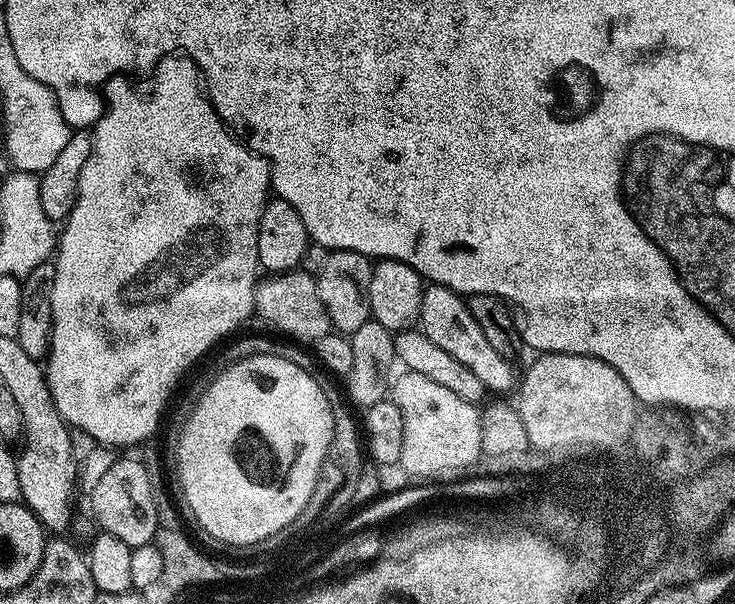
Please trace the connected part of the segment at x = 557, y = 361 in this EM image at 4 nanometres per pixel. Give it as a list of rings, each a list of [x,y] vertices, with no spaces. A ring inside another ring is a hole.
[[[545,352],[535,358],[537,360],[529,366],[525,374],[523,372],[522,381],[518,386],[518,411],[522,418],[522,426],[526,426],[526,438],[532,437],[540,448],[556,452],[578,453],[583,448],[604,448],[610,454],[631,441],[638,417],[638,401],[628,383],[622,378],[622,374],[614,370],[614,366],[593,356],[565,352]]]

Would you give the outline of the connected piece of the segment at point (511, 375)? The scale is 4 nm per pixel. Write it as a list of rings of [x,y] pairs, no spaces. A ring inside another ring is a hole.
[[[428,284],[422,294],[418,328],[426,338],[430,338],[430,342],[434,342],[434,346],[446,350],[446,354],[451,354],[457,362],[462,362],[462,366],[468,367],[489,393],[508,392],[511,388],[513,391],[517,387],[518,372],[516,374],[512,369],[513,361],[490,346],[486,334],[482,334],[478,322],[474,322],[474,314],[470,314],[467,299],[459,292],[452,292],[440,284]]]

